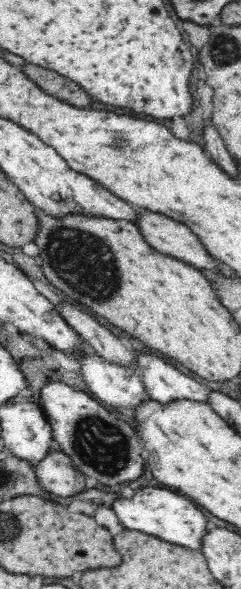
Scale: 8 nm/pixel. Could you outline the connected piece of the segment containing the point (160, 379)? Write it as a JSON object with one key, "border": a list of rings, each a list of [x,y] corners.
{"border":[[[135,351],[137,358],[135,359],[135,365],[137,365],[137,371],[142,378],[144,388],[146,388],[146,394],[150,398],[156,401],[162,402],[162,404],[179,400],[190,399],[194,401],[209,403],[209,393],[211,392],[204,385],[200,385],[194,378],[189,377],[180,371],[180,368],[175,367],[167,363],[162,356],[154,353],[144,353],[144,351]]]}

